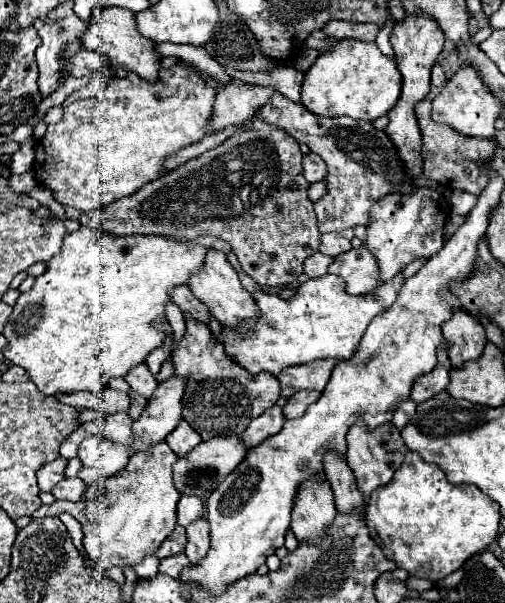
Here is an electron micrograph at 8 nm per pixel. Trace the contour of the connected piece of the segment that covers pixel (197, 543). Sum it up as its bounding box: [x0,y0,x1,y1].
[185,519,209,565]

